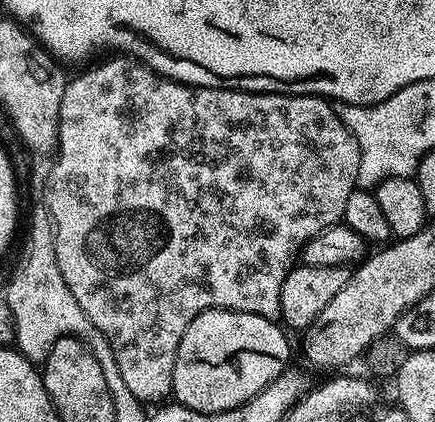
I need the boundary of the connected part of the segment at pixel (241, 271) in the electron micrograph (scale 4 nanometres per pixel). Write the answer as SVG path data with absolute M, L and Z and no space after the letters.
M109 56L101 61L93 64L98 64L98 66L83 71L78 78L70 77L66 81L63 100L59 104L59 132L57 133L57 149L55 151L57 163L54 164L53 171L49 174L49 191L46 192L43 202L48 206L49 216L53 219L55 260L59 264L59 272L63 272L63 280L67 280L67 288L71 288L71 296L75 296L75 300L79 300L79 308L83 308L83 312L87 312L87 320L91 320L91 324L95 324L95 328L99 328L99 332L103 332L107 344L111 344L115 364L119 364L119 376L123 376L123 384L127 384L131 396L135 396L140 402L146 404L161 404L173 393L175 356L179 352L183 332L187 332L187 328L191 328L191 320L195 320L195 316L199 316L204 310L220 308L238 310L244 314L254 314L274 320L280 319L279 296L283 292L283 280L287 280L287 276L292 272L303 247L315 236L319 236L319 232L338 225L344 219L347 196L351 196L351 192L358 189L357 177L361 163L361 149L355 136L343 124L343 120L339 120L336 109L320 96L312 94L255 94L252 90L223 90L220 86L186 86L184 82L174 82L171 78L164 78L163 75L156 74L151 67L139 61L138 58Z

